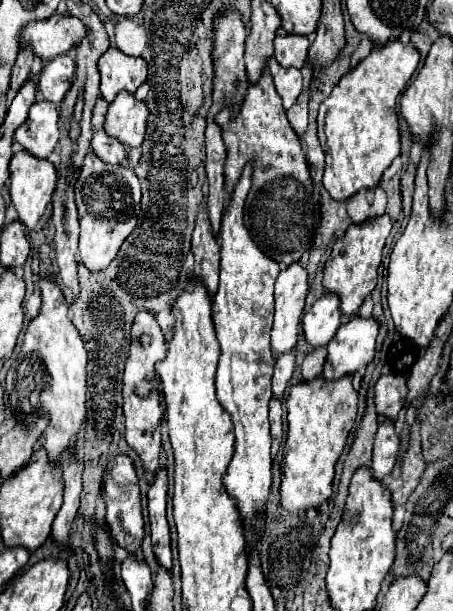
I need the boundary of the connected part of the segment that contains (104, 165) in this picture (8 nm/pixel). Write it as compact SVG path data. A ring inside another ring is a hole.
M96 130L92 138L92 150L88 152L76 180L76 206L80 218L80 262L96 272L104 270L118 254L122 242L132 234L136 214L140 212L140 182L132 168L120 164L126 160L124 146L104 130Z

